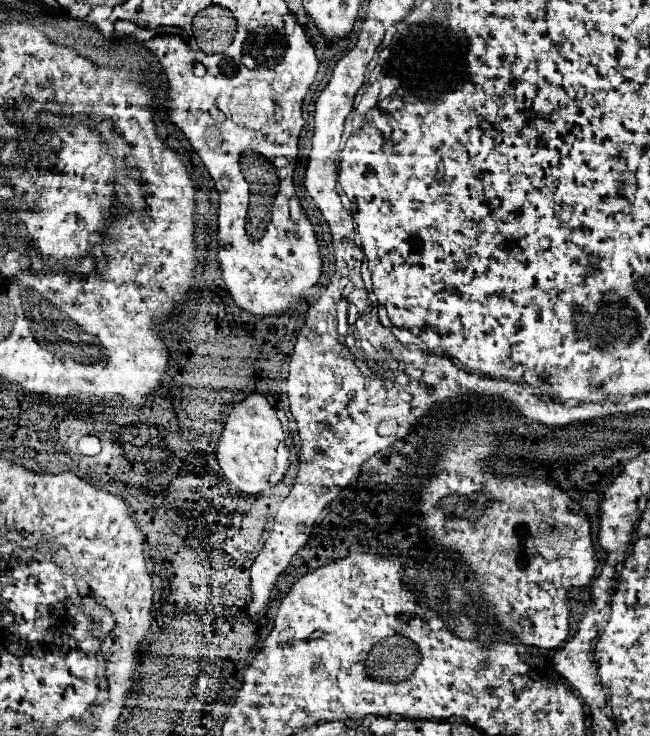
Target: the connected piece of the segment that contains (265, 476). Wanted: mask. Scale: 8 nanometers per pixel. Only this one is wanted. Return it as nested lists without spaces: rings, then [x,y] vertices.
[[[248,394],[242,402],[232,406],[224,430],[218,438],[216,460],[224,476],[246,494],[260,494],[282,482],[290,468],[290,448],[286,444],[276,410],[264,394]]]

